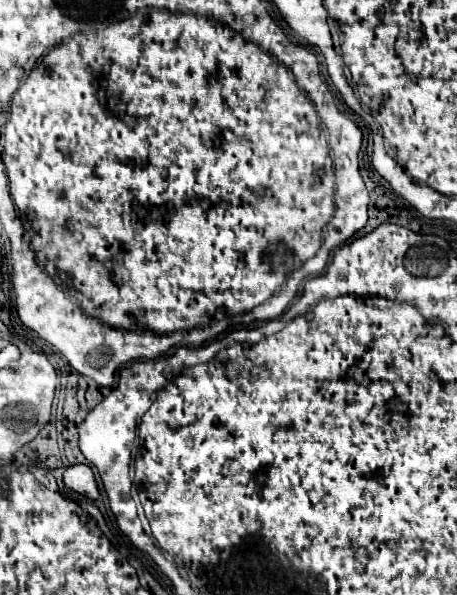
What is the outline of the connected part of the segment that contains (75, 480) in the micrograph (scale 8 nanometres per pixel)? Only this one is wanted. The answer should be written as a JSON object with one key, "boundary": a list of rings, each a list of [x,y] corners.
{"boundary":[[[87,464],[69,466],[63,472],[63,482],[65,482],[67,488],[71,488],[71,490],[75,490],[75,492],[91,498],[91,500],[99,498],[99,490],[97,490],[97,482],[95,482],[93,470]]]}

